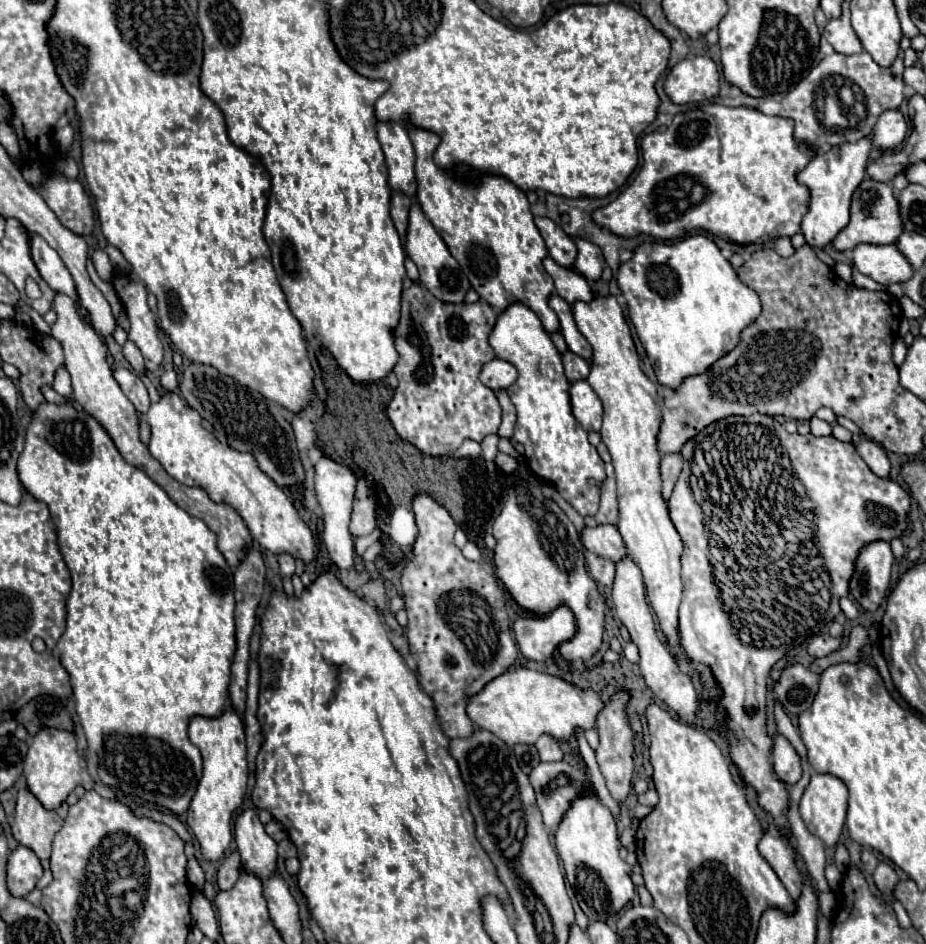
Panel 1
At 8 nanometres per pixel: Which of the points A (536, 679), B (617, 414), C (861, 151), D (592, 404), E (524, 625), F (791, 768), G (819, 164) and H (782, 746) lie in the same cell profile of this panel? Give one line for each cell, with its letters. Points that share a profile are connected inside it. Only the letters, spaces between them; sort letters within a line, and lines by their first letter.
A
B
C G
D
E
F H

